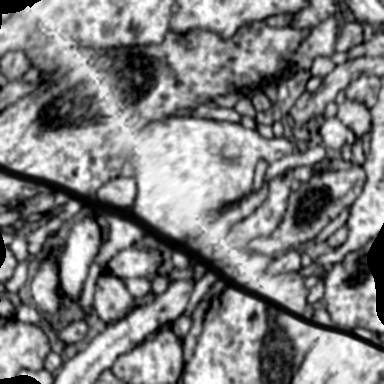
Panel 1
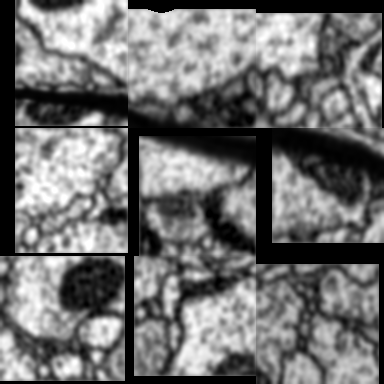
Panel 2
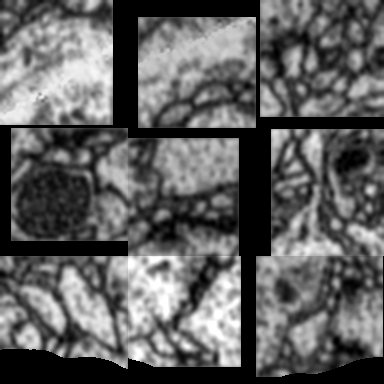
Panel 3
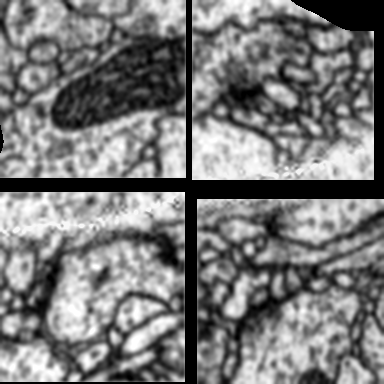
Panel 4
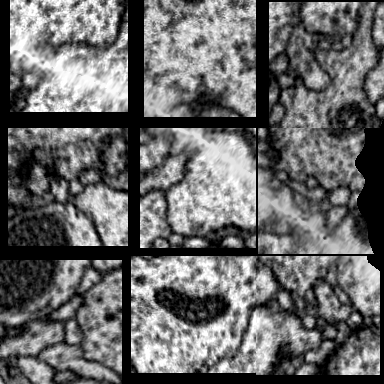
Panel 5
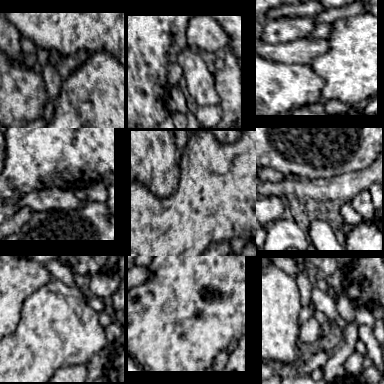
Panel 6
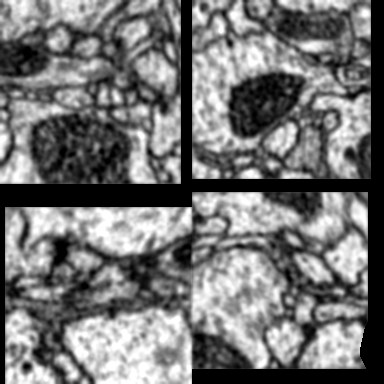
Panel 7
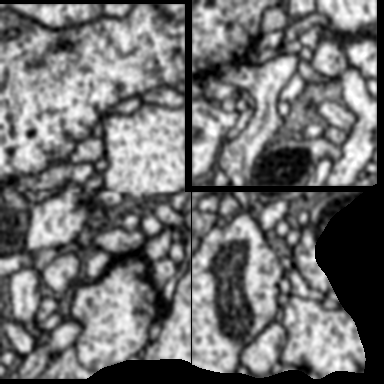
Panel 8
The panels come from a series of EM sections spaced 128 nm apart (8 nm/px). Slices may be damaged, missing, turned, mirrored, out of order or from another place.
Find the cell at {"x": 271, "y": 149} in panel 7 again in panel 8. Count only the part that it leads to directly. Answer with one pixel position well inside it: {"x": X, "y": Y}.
{"x": 61, "y": 275}

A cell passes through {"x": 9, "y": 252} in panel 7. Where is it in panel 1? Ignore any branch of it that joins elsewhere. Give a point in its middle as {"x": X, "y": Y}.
{"x": 17, "y": 33}

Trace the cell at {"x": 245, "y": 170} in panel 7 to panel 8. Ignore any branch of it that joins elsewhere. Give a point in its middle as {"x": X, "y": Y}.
{"x": 48, "y": 306}

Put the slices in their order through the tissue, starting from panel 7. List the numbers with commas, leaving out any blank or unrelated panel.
7, 2, 4, 1, 8, 3, 6, 5

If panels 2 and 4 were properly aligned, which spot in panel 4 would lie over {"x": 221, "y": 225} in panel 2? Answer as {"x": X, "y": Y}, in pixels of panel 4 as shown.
{"x": 264, "y": 226}

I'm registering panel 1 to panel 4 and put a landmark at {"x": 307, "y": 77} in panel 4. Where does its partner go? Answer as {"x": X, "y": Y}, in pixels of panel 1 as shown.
{"x": 284, "y": 66}

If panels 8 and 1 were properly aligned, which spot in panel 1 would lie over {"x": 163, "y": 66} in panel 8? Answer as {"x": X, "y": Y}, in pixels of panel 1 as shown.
{"x": 200, "y": 88}

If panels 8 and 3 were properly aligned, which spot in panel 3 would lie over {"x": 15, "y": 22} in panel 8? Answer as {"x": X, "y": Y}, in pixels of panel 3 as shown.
{"x": 36, "y": 5}

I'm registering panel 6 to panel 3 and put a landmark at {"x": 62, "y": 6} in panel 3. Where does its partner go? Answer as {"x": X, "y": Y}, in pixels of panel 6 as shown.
{"x": 93, "y": 54}

